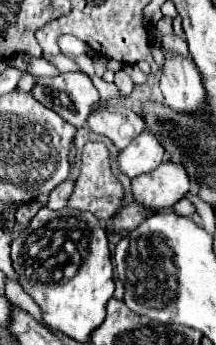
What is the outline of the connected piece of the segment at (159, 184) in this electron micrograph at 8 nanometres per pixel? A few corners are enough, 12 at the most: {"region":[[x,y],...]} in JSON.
{"region":[[170,161],[132,181],[132,197],[150,211],[170,209],[190,191]]}

